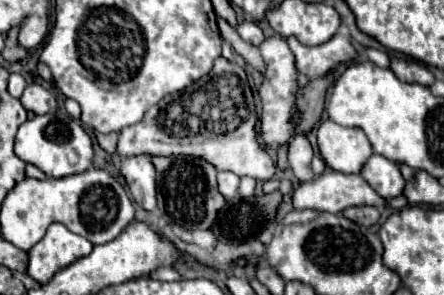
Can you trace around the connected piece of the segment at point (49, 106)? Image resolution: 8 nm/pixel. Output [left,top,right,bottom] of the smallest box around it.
[20,83,57,115]

